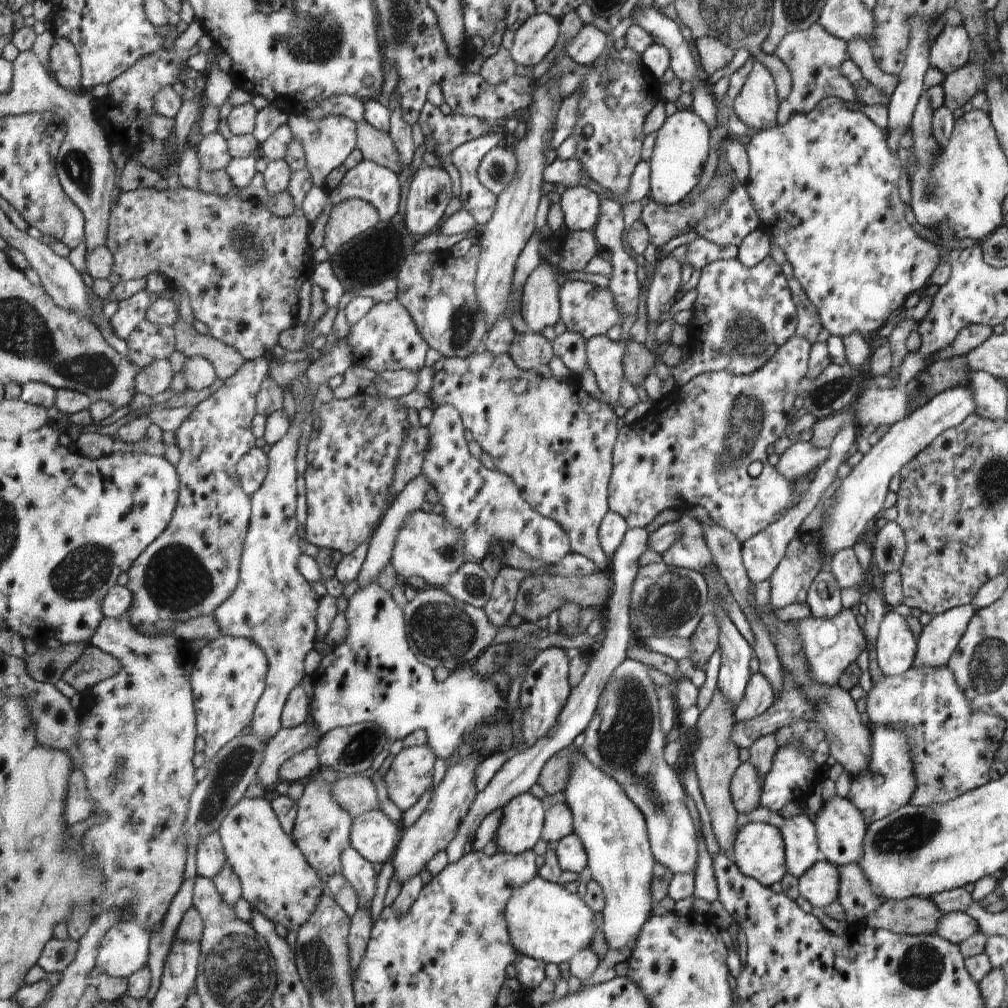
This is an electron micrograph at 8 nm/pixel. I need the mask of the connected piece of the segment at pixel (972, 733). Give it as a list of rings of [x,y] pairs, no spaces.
[[[912,666],[896,677],[882,677],[866,696],[871,725],[900,726],[908,736],[914,756],[916,785],[909,802],[916,806],[944,804],[990,781],[990,768],[1002,744],[1006,720],[1002,716],[976,715],[966,692],[960,690],[953,670]]]

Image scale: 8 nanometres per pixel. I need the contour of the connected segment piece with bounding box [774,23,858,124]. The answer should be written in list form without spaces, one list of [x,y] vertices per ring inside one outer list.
[[[815,23],[808,30],[802,32],[791,32],[780,41],[774,56],[790,70],[792,77],[792,90],[786,100],[782,100],[778,112],[778,124],[786,124],[791,116],[796,114],[806,114],[815,109],[823,98],[834,96],[846,102],[857,102],[855,88],[842,75],[840,66],[847,60],[847,48],[845,40],[836,38],[836,35],[828,34],[823,26]]]

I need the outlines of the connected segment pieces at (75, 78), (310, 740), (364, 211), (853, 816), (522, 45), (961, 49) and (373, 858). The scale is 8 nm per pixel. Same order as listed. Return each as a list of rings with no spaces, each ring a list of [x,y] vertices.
[[[55,34],[50,61],[50,67],[62,85],[72,90],[80,89],[84,62],[78,48],[70,39]]]
[[[304,721],[300,726],[294,728],[282,728],[270,741],[266,743],[266,750],[262,756],[262,762],[256,770],[258,779],[265,790],[274,788],[278,779],[278,772],[284,761],[302,753],[307,748],[319,745],[318,732],[314,723],[306,724]]]
[[[362,199],[338,202],[330,210],[323,246],[328,254],[334,254],[346,242],[366,233],[366,230],[374,229],[378,222],[379,211],[371,202]]]
[[[833,796],[830,800],[823,800],[820,814],[814,814],[811,818],[815,822],[819,835],[819,849],[822,858],[835,864],[837,867],[856,864],[863,858],[864,838],[869,828],[867,819],[864,818],[863,811],[850,802],[846,797]]]
[[[546,13],[534,14],[522,26],[519,26],[514,34],[512,44],[511,57],[515,64],[520,66],[533,67],[542,62],[544,57],[552,48],[558,47],[558,36],[560,36],[559,19],[555,19],[552,15]]]
[[[946,26],[931,43],[931,67],[948,75],[969,64],[970,35],[963,26]]]
[[[379,809],[362,812],[355,817],[354,828],[351,830],[351,847],[375,864],[384,864],[392,858],[396,846],[399,845],[401,834],[398,825],[394,824]]]

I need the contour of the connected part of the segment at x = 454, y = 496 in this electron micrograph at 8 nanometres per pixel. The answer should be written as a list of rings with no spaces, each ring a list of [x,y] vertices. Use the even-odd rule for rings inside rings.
[[[438,405],[434,408],[434,416],[426,426],[428,444],[426,456],[422,460],[422,474],[440,494],[442,515],[452,526],[460,528],[466,562],[481,564],[480,560],[488,554],[490,542],[494,542],[494,538],[500,540],[502,548],[516,546],[546,564],[561,562],[572,552],[567,531],[556,519],[546,518],[536,511],[523,498],[522,491],[511,475],[503,471],[490,472],[490,469],[482,466],[481,461],[470,456],[460,415],[459,410],[452,405]]]

